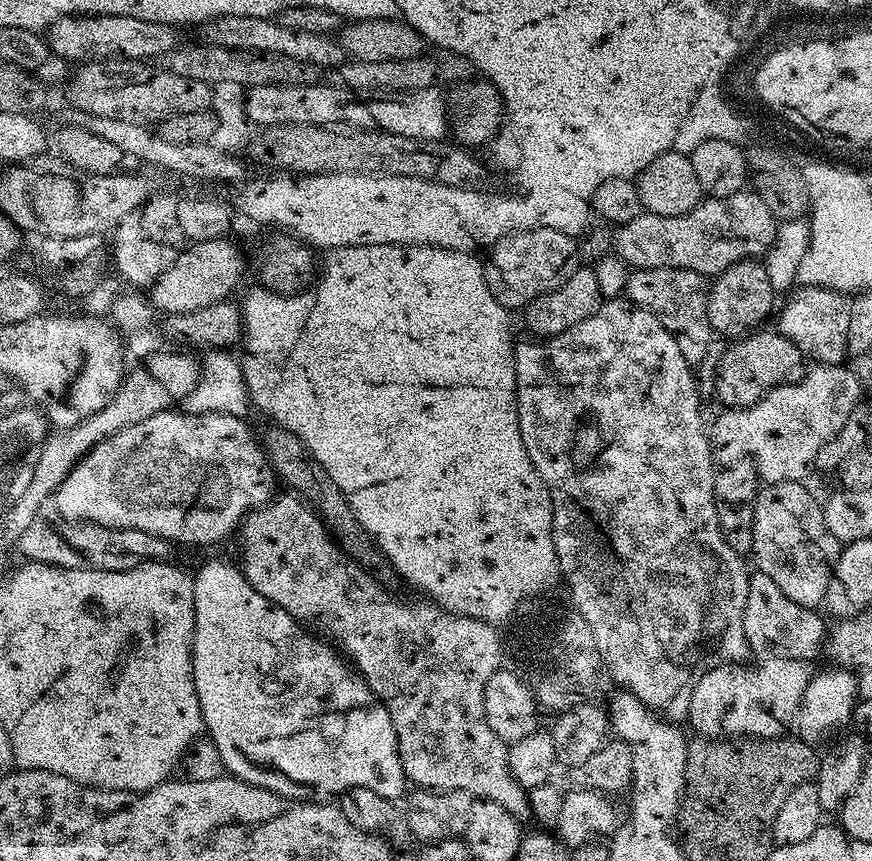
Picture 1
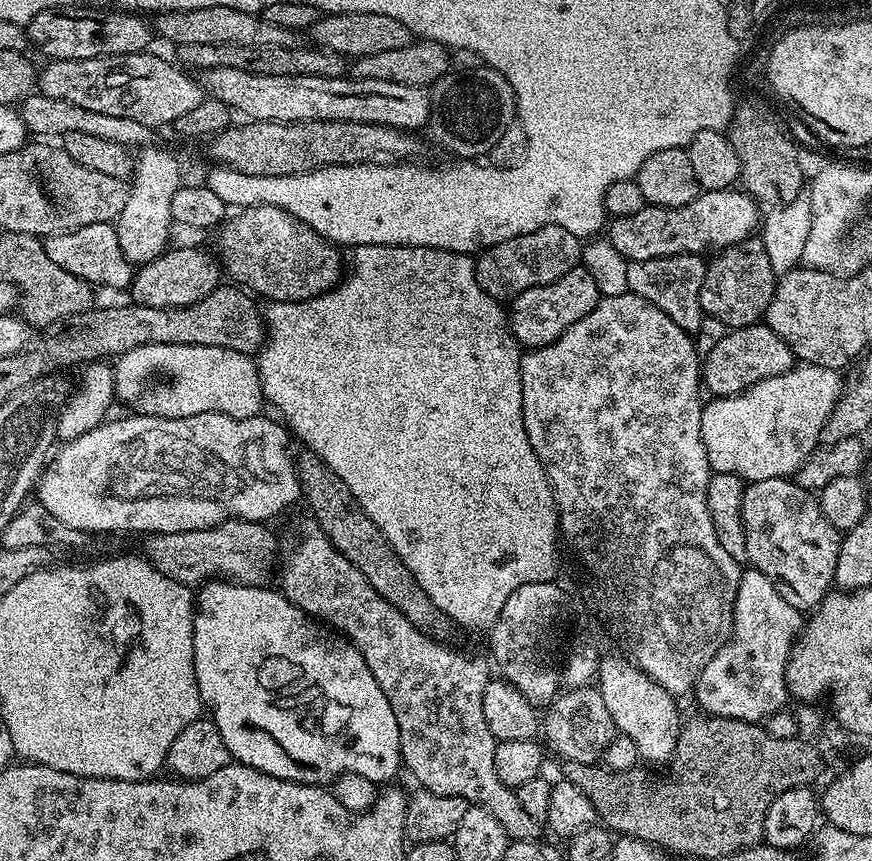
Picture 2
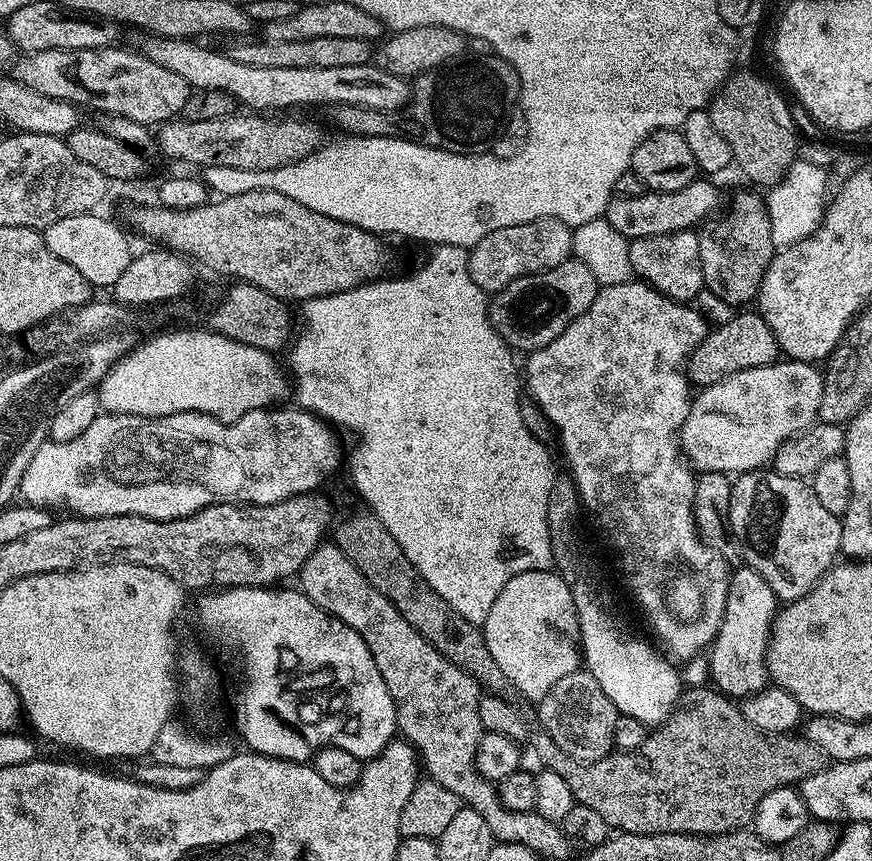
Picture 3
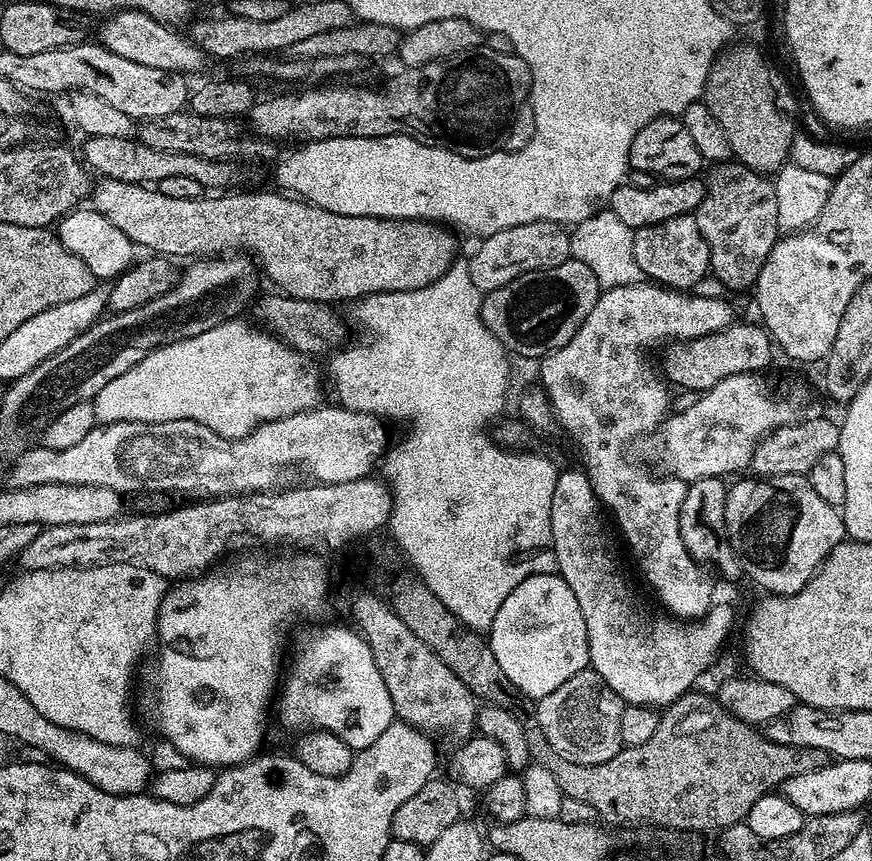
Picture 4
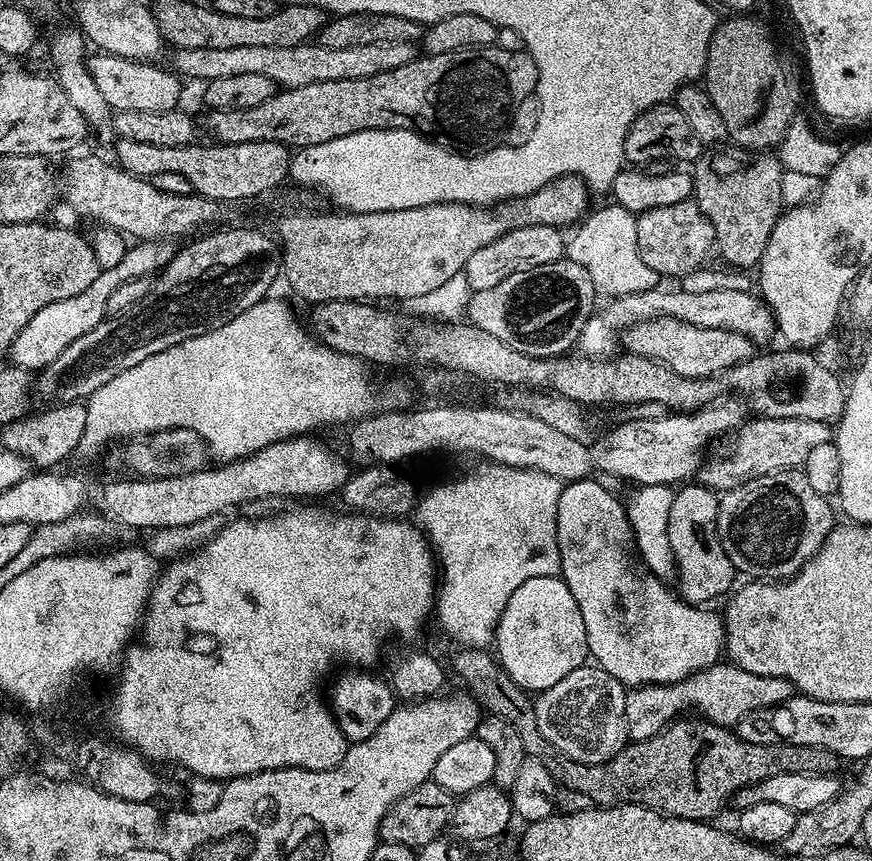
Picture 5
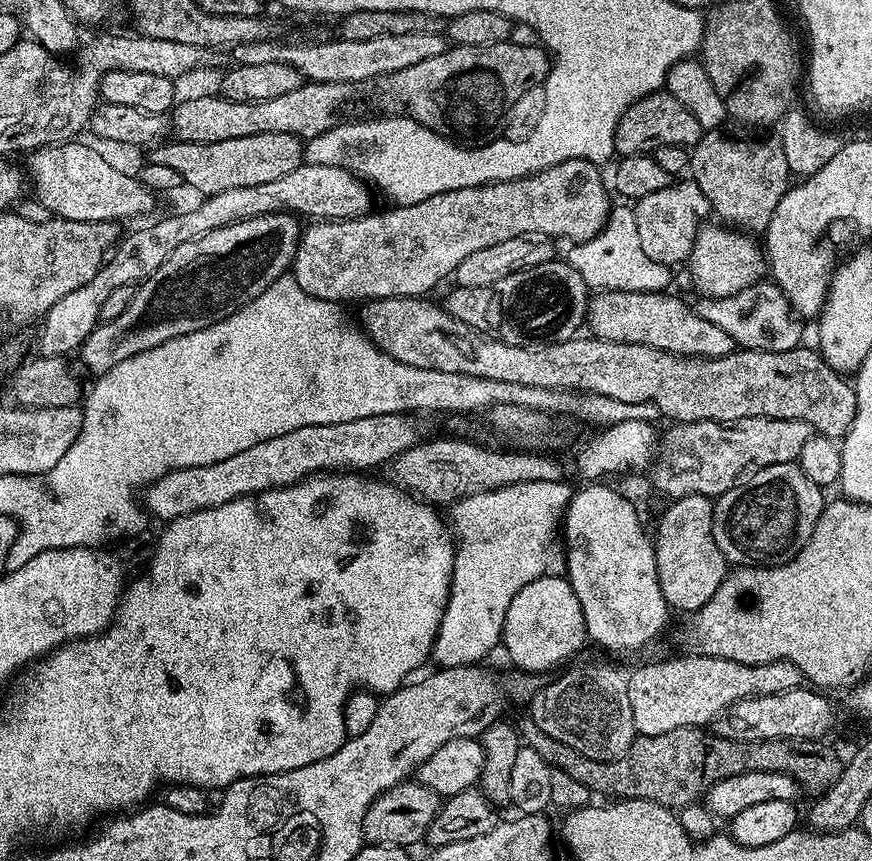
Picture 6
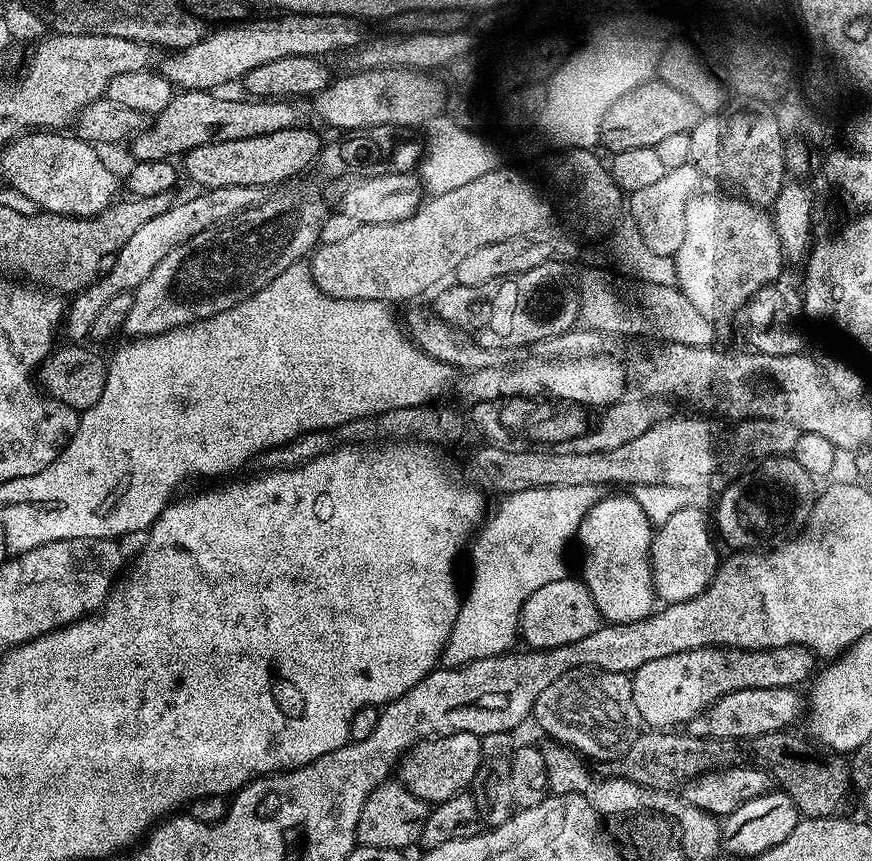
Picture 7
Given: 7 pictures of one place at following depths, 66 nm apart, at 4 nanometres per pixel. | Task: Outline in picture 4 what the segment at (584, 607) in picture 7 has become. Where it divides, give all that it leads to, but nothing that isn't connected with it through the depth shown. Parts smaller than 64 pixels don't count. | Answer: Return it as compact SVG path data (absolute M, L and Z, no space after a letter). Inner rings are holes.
M556 572L534 574L518 582L518 586L506 594L506 602L498 606L486 639L506 678L533 702L540 701L546 694L554 694L562 682L570 682L574 674L589 667L590 646L578 598L574 598L574 590L570 590Z

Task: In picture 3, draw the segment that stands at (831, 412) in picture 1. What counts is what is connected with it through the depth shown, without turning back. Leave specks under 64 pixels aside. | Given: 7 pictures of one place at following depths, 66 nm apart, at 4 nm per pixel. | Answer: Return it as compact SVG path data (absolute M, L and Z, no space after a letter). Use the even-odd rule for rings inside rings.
M784 358L766 366L742 370L738 374L727 376L722 382L700 388L692 400L692 409L688 412L686 422L680 428L680 451L689 465L700 474L739 474L763 469L771 465L777 450L787 440L795 440L812 427L817 419L816 411L822 398L823 385L823 371L815 363Z

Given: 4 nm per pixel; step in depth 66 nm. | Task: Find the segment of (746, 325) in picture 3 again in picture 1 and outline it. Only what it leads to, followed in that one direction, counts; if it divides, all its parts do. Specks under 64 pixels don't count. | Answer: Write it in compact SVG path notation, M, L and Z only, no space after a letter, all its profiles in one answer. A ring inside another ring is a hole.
M757 330L743 338L737 339L720 356L720 365L716 368L716 396L724 403L725 409L746 408L749 404L756 404L760 397L780 384L790 384L800 379L806 371L806 357L798 350L794 342L784 336L779 330L764 332Z

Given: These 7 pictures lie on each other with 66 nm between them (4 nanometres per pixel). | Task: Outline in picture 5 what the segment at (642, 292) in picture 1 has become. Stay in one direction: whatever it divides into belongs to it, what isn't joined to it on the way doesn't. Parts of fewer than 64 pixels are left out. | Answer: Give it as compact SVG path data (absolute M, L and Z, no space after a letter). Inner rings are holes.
M695 199L674 202L674 206L658 206L636 216L636 246L642 261L661 278L688 276L708 255L713 255L716 235L714 226L702 214Z

